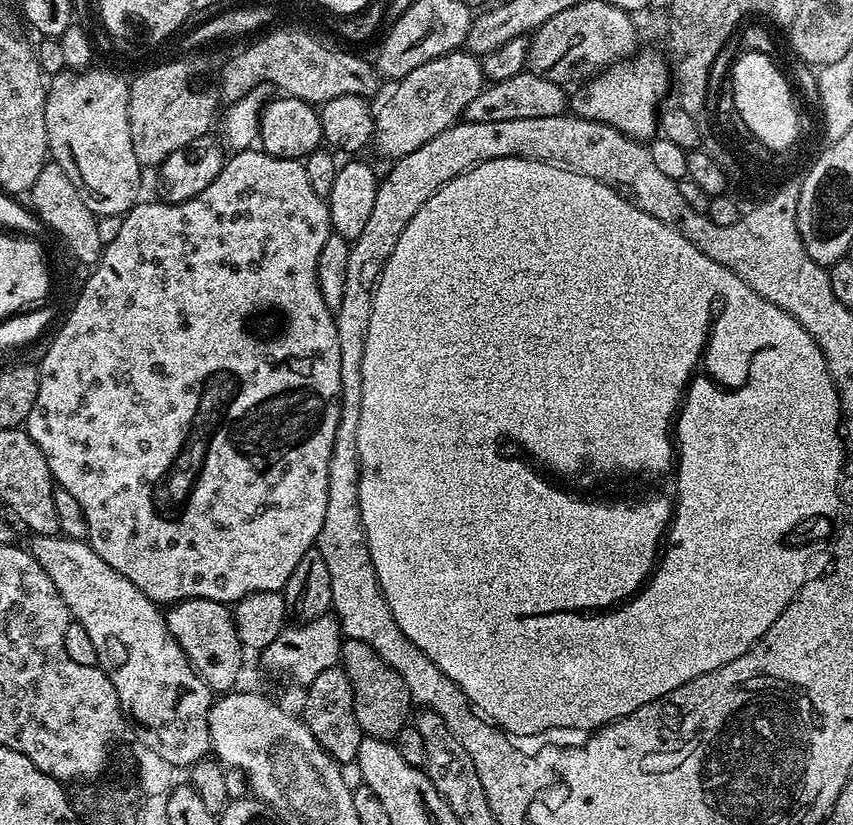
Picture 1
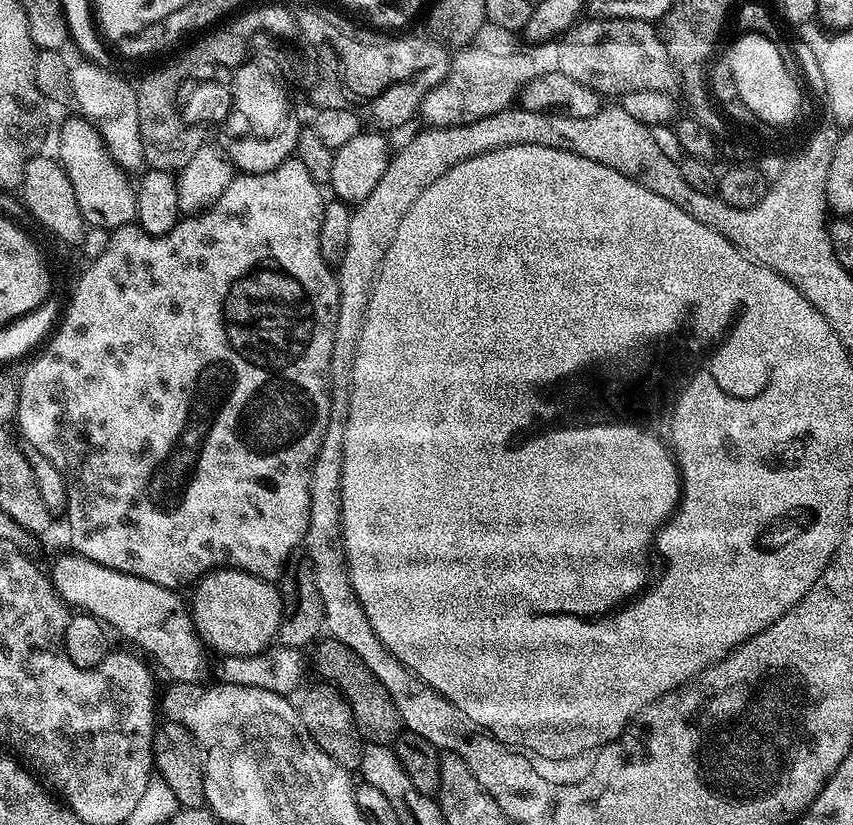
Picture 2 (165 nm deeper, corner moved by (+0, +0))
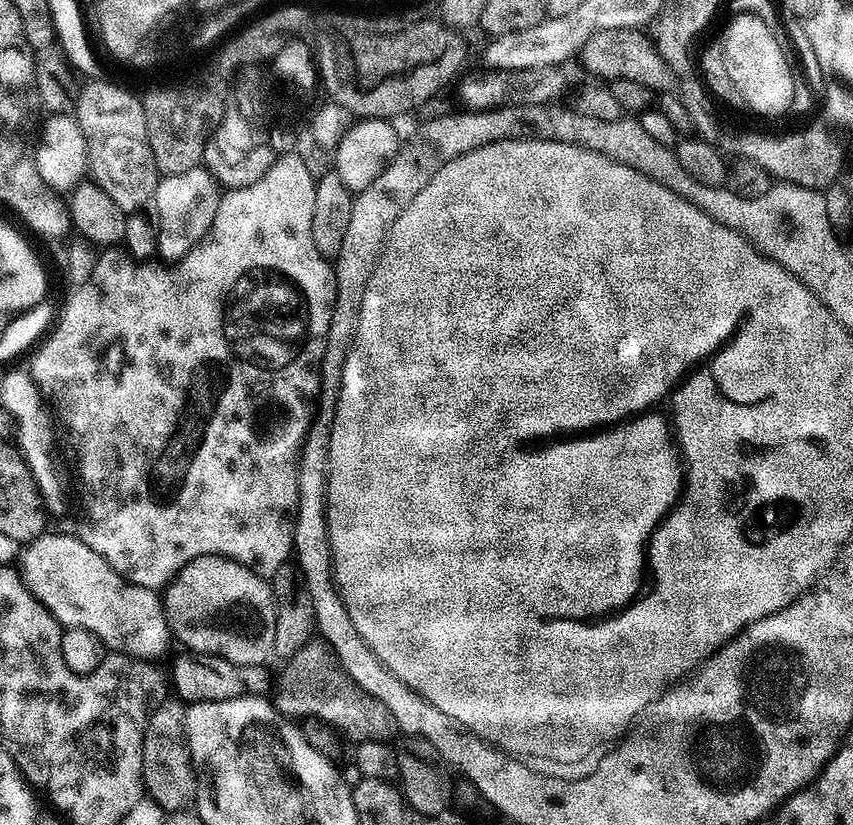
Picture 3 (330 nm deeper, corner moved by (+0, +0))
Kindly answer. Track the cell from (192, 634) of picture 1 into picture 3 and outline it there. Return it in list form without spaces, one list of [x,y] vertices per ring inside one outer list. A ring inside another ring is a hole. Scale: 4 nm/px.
[[[50,532],[31,541],[18,560],[18,571],[32,597],[64,628],[90,630],[104,643],[105,649],[113,653],[147,661],[156,658],[152,656],[162,655],[168,648],[170,633],[161,597],[153,589],[132,584],[119,576],[108,565],[106,558],[102,558],[102,554],[94,554],[94,550],[90,550],[90,546],[86,546],[79,535],[59,536],[56,532]]]

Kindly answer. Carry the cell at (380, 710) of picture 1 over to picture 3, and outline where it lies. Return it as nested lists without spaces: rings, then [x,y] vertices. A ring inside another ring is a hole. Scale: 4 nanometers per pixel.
[[[323,642],[308,643],[292,657],[285,659],[284,669],[274,680],[274,703],[276,711],[297,721],[320,720],[330,725],[345,741],[352,740],[353,745],[362,742],[395,741],[400,727],[394,722],[394,714],[378,702],[336,661],[332,649]],[[297,716],[297,717],[296,717]],[[348,739],[348,740],[347,740]]]

